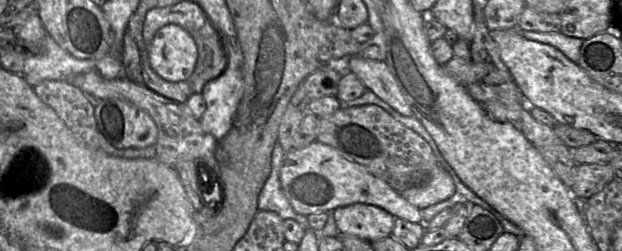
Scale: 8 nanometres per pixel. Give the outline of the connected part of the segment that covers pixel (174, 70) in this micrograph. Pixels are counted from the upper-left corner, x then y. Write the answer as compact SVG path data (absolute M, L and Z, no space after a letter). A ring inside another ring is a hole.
M176 24L161 27L148 46L151 68L171 82L186 80L194 71L197 46L192 36Z

